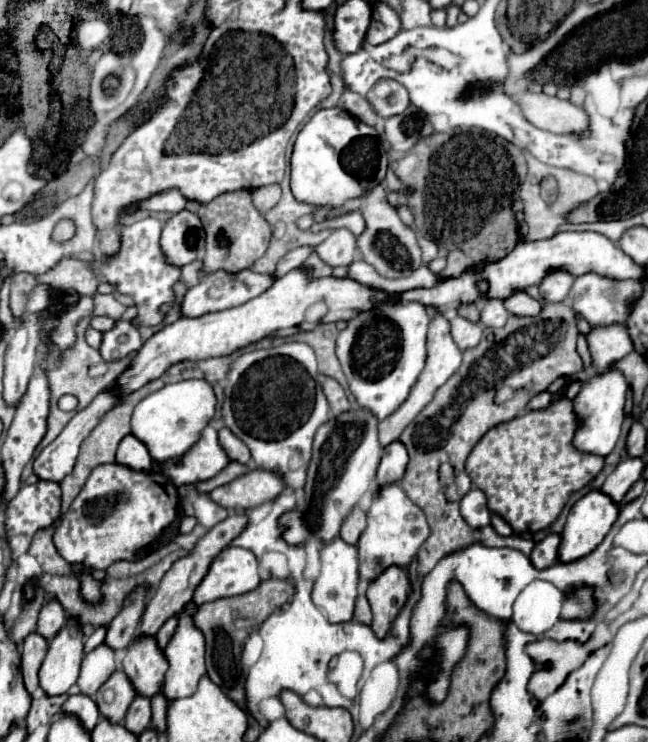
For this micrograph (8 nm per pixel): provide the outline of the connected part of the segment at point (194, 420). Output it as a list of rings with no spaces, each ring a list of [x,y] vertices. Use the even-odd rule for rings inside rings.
[[[187,379],[179,383],[165,385],[163,389],[145,397],[133,411],[131,427],[133,435],[147,445],[151,457],[167,469],[169,465],[177,463],[201,437],[203,429],[215,417],[217,397],[213,393],[211,383],[203,379]]]

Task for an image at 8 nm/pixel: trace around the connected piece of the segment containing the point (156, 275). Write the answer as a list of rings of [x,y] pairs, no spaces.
[[[155,217],[137,221],[133,225],[127,225],[121,229],[121,251],[109,259],[103,261],[97,269],[99,273],[105,275],[105,279],[117,287],[119,293],[127,293],[135,299],[135,307],[139,311],[139,323],[141,325],[157,325],[163,315],[159,313],[159,307],[165,303],[173,301],[173,283],[179,279],[179,269],[167,265],[163,251],[159,247],[159,231],[161,231],[163,223]]]

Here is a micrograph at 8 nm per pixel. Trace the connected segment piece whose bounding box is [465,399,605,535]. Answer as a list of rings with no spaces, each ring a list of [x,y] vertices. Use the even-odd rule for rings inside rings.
[[[559,399],[543,411],[527,411],[521,417],[491,427],[477,441],[471,455],[467,457],[465,469],[471,477],[471,483],[485,493],[489,511],[507,521],[515,535],[527,535],[549,529],[551,523],[559,517],[571,493],[589,485],[595,479],[595,475],[603,469],[605,465],[603,457],[575,449],[573,445],[575,431],[577,431],[577,417],[573,413],[573,403],[569,399]]]

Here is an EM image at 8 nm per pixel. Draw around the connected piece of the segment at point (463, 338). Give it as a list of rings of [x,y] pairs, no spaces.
[[[457,315],[451,319],[451,335],[453,335],[453,341],[459,345],[459,349],[475,347],[481,339],[481,333],[483,333],[483,327],[467,321],[465,317]]]

